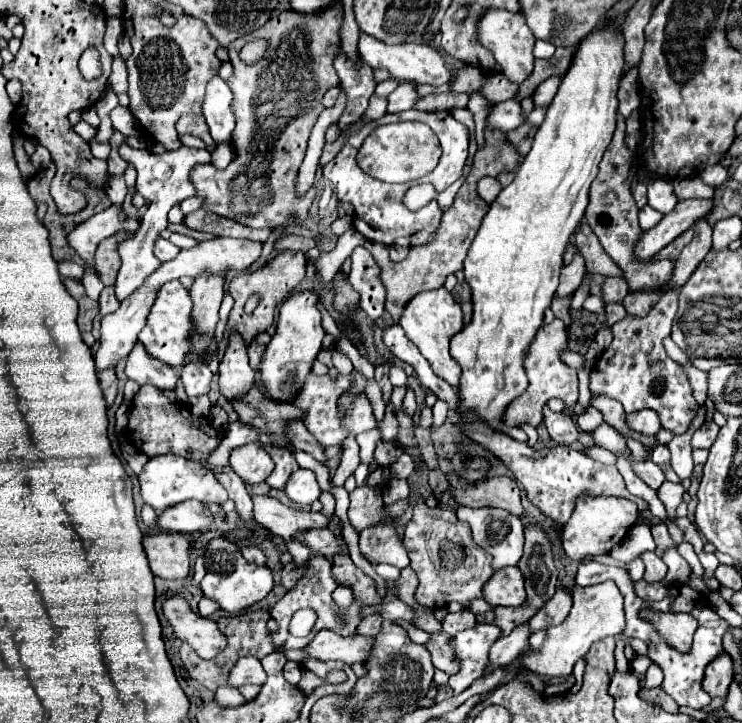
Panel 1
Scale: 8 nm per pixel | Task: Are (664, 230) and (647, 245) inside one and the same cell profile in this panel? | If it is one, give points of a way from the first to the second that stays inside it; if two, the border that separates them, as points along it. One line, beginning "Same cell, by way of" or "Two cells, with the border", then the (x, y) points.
Same cell, by way of (658, 240)

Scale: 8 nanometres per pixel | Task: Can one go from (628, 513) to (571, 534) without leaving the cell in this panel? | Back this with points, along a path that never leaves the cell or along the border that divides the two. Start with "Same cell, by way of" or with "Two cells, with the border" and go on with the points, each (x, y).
Same cell, by way of (598, 519)

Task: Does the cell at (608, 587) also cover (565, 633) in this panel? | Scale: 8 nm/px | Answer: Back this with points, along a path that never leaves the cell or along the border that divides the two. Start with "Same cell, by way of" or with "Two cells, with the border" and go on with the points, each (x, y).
Same cell, by way of (593, 615)

